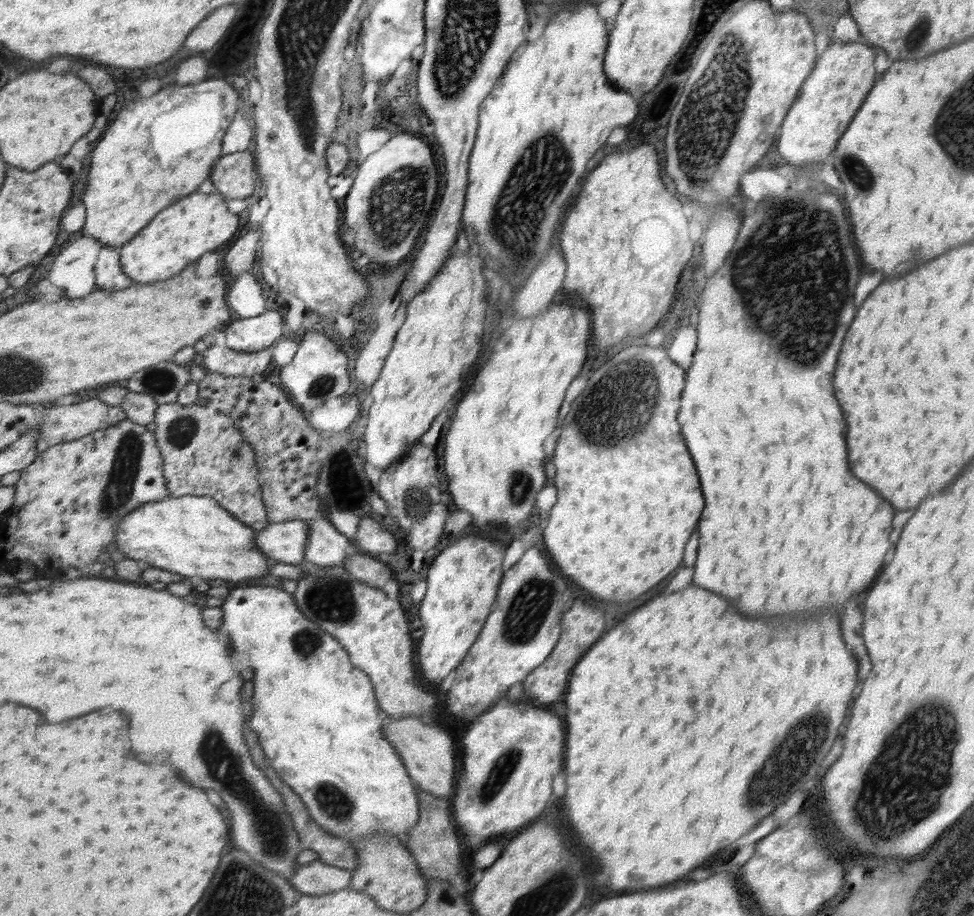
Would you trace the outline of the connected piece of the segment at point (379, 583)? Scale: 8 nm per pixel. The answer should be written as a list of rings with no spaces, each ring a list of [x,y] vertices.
[[[361,552],[346,558],[343,566],[357,581],[379,589],[394,577],[392,576],[392,570],[388,566],[384,566],[382,561],[370,558],[368,554],[362,554]]]

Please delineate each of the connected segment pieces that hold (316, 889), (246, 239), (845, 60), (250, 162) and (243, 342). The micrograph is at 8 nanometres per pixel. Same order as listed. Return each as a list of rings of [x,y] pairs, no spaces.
[[[315,860],[300,866],[288,881],[299,893],[321,895],[348,887],[352,875],[350,870]]]
[[[251,230],[246,235],[239,237],[224,256],[224,268],[229,270],[235,278],[252,268],[256,256],[256,243],[258,242],[258,230]]]
[[[830,40],[780,125],[780,138],[776,146],[788,164],[801,167],[829,161],[838,140],[875,84],[877,72],[874,58],[875,47],[866,42],[858,44]]]
[[[252,148],[222,156],[211,176],[214,186],[228,201],[252,195],[256,178]]]
[[[276,310],[260,316],[237,318],[224,326],[225,345],[235,351],[253,353],[267,349],[282,338],[284,318]]]

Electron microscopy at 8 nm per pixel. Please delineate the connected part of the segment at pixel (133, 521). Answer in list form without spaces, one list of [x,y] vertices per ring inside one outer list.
[[[191,495],[180,498],[169,496],[163,501],[150,502],[140,509],[134,509],[129,515],[118,528],[114,544],[128,559],[147,562],[148,566],[163,568],[185,578],[197,574],[200,578],[217,580],[219,583],[233,581],[245,585],[250,578],[269,574],[268,565],[276,564],[258,550],[253,528],[230,514],[216,499]]]

